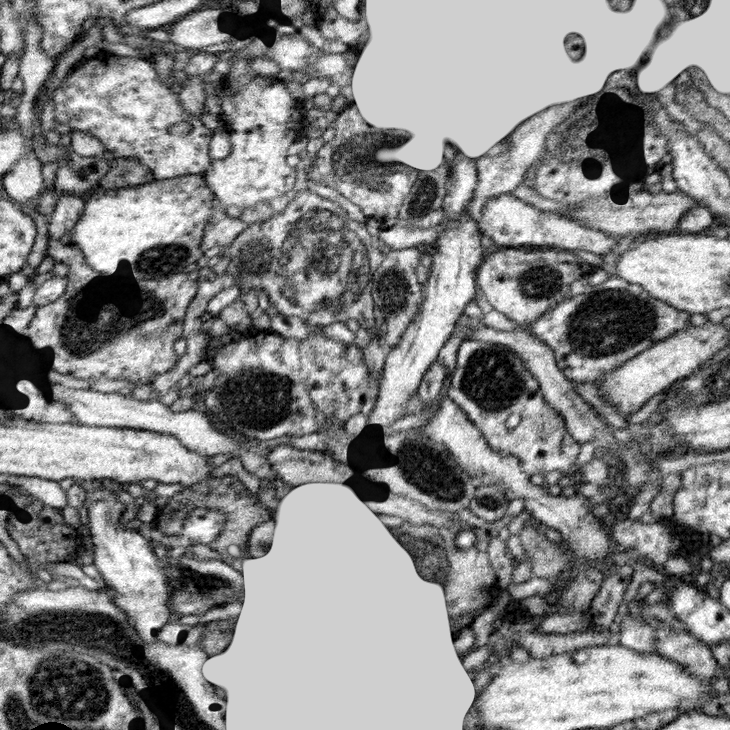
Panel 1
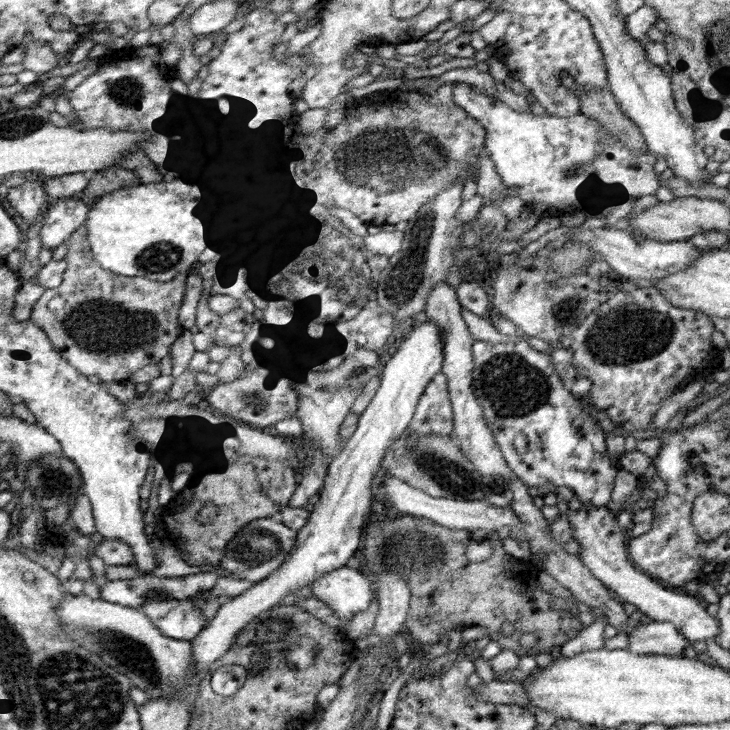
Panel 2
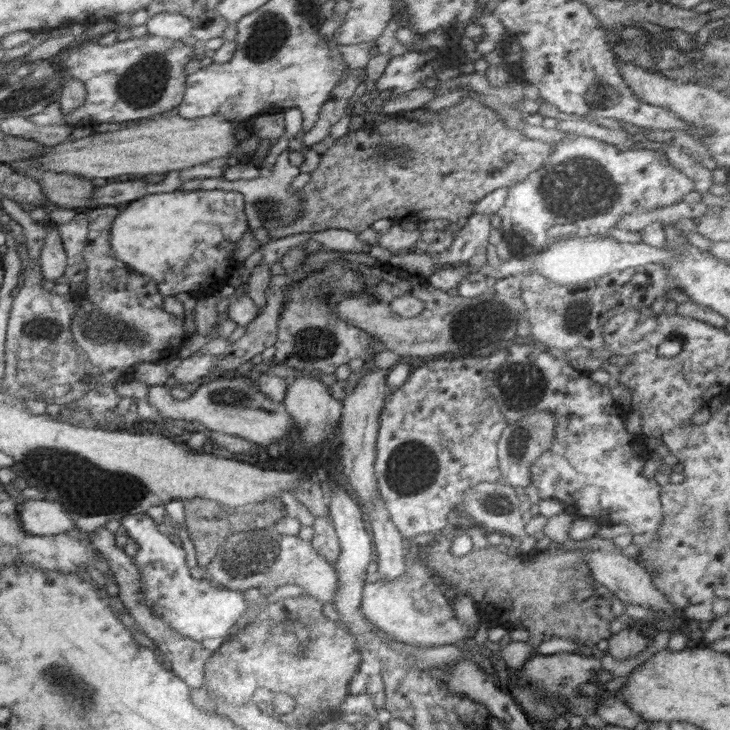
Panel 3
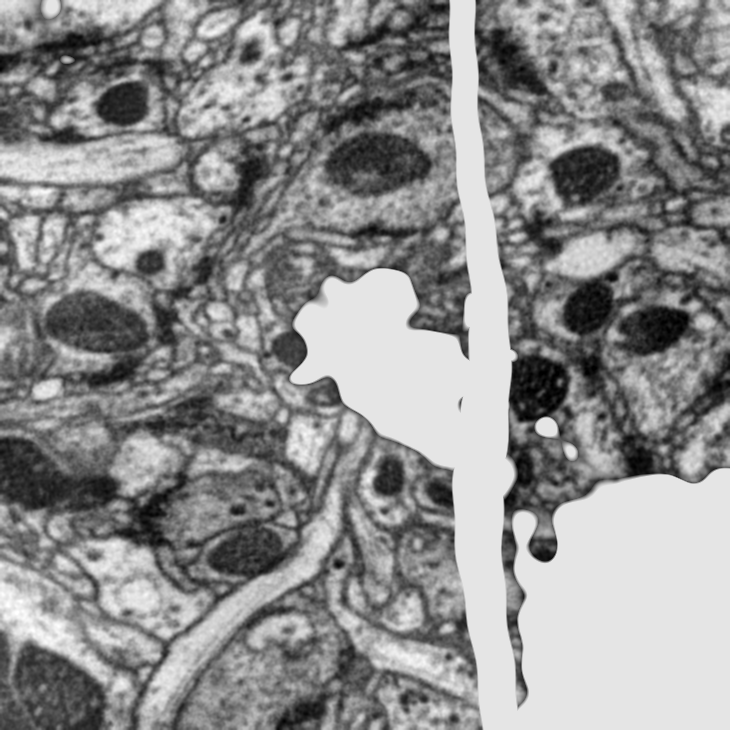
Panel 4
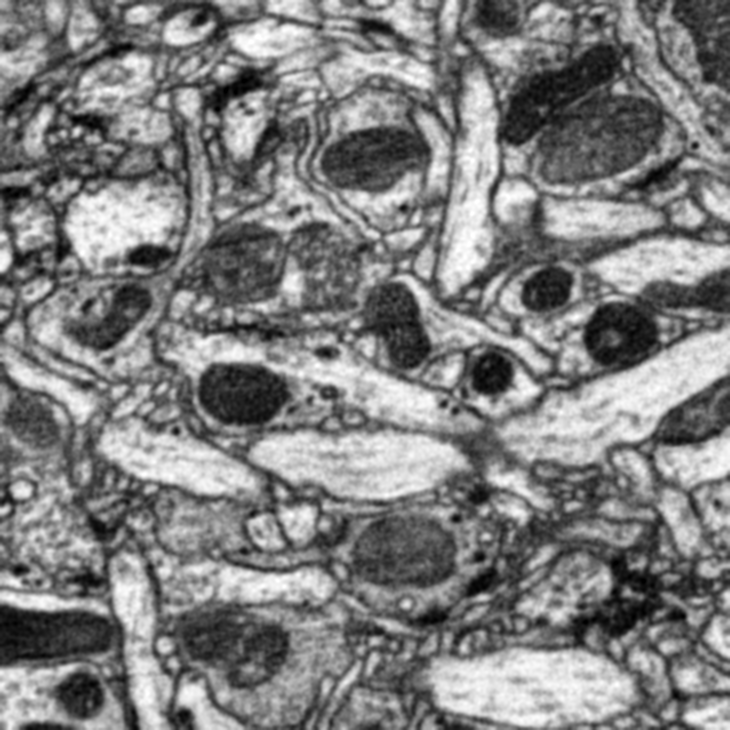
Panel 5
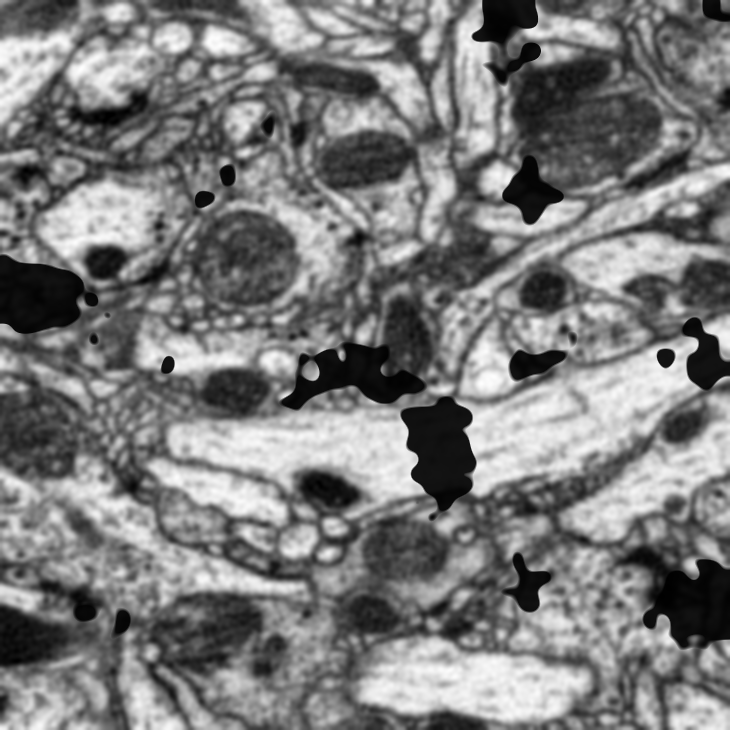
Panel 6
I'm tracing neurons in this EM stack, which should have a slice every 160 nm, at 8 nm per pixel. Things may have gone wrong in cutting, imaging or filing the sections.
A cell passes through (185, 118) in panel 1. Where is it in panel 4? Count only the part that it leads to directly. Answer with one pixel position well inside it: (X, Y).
(127, 98)

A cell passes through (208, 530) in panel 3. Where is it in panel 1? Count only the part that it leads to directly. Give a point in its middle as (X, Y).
(227, 495)

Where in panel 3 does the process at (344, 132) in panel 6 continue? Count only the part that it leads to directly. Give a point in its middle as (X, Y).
(420, 165)

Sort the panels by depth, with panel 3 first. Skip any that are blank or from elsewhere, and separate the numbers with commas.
3, 4, 2, 1, 5, 6

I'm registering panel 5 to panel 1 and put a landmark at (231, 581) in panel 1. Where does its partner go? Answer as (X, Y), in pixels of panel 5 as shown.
(227, 581)

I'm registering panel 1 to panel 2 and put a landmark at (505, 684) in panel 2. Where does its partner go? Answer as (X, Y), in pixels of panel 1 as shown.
(501, 698)

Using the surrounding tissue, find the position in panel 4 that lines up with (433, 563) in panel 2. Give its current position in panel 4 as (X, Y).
(413, 561)

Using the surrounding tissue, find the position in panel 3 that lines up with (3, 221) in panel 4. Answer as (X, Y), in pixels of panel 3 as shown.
(8, 219)

